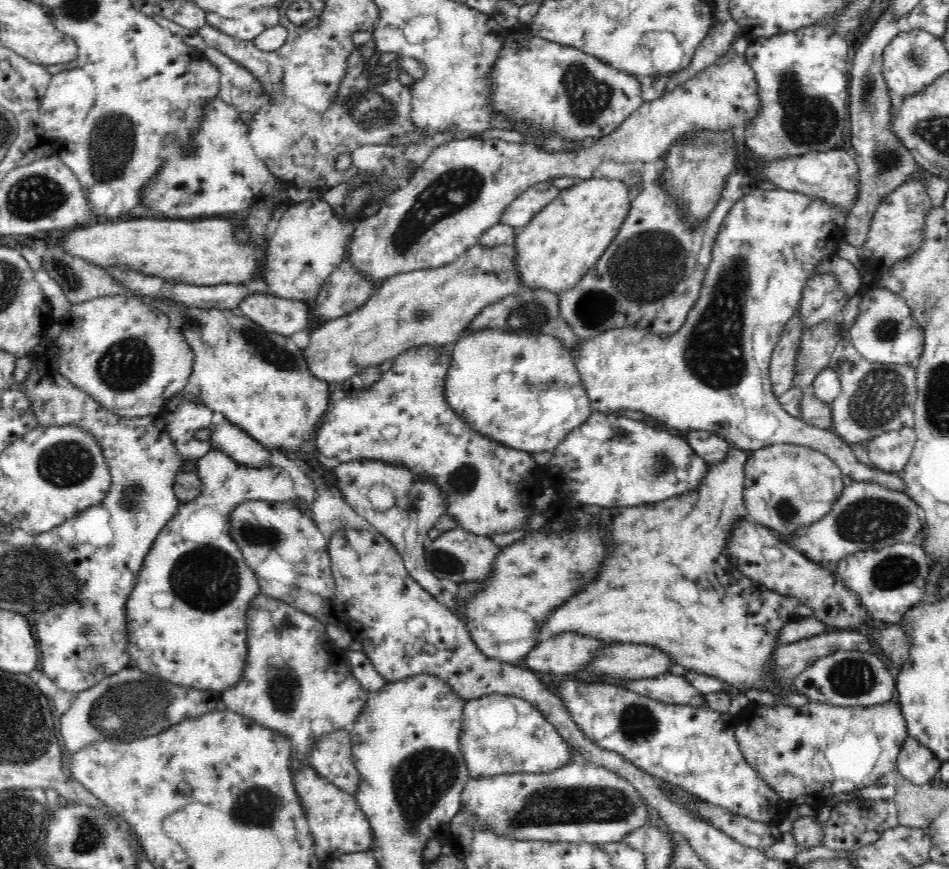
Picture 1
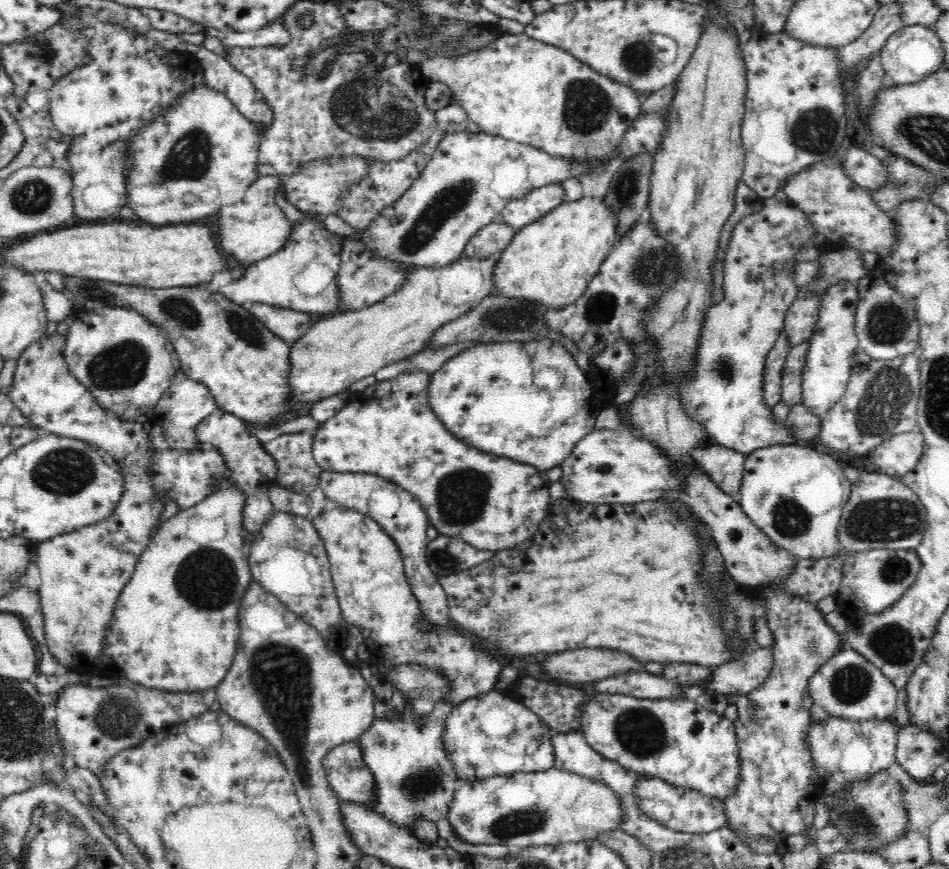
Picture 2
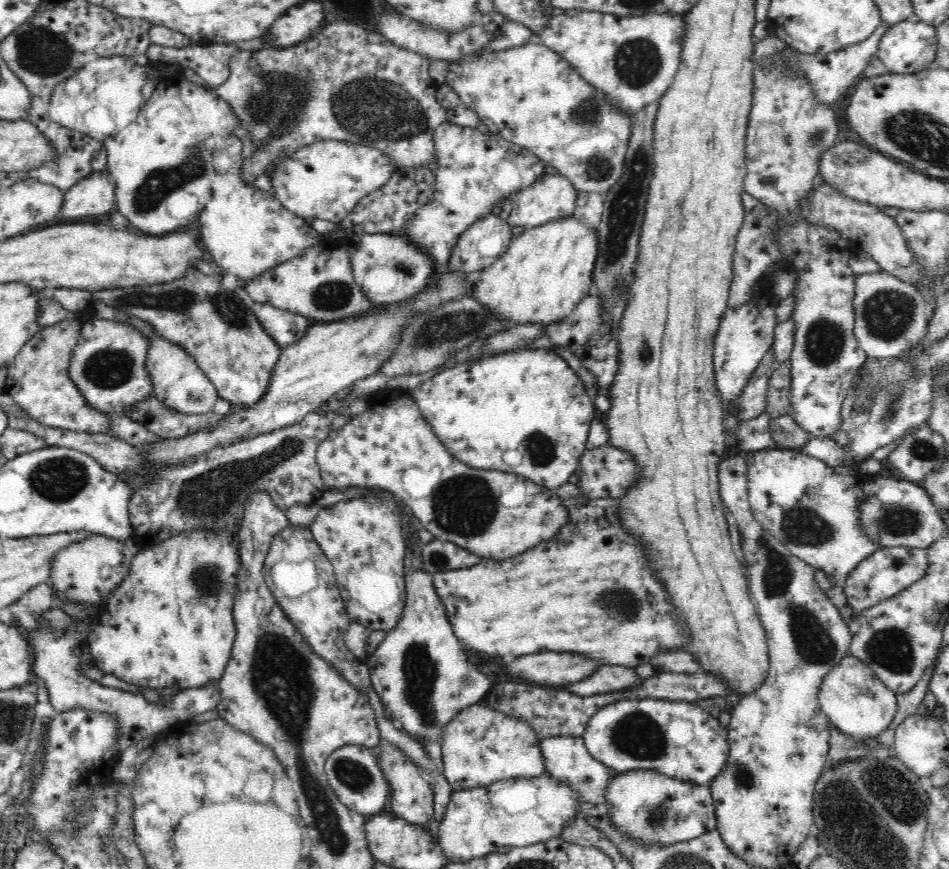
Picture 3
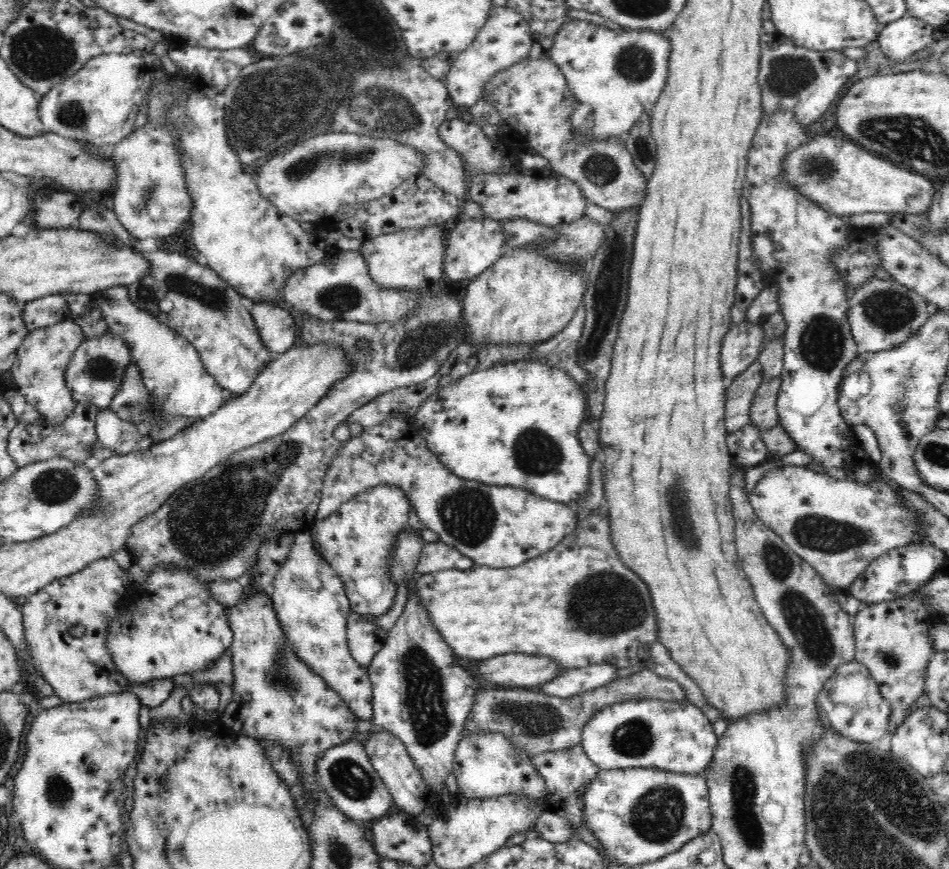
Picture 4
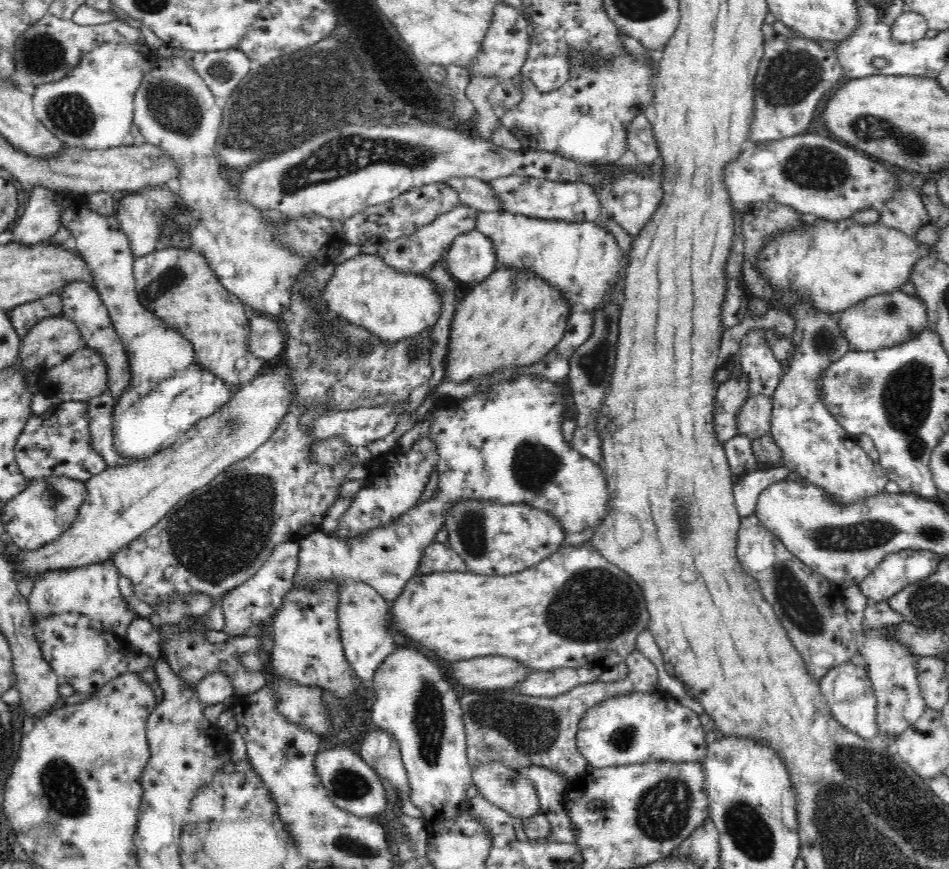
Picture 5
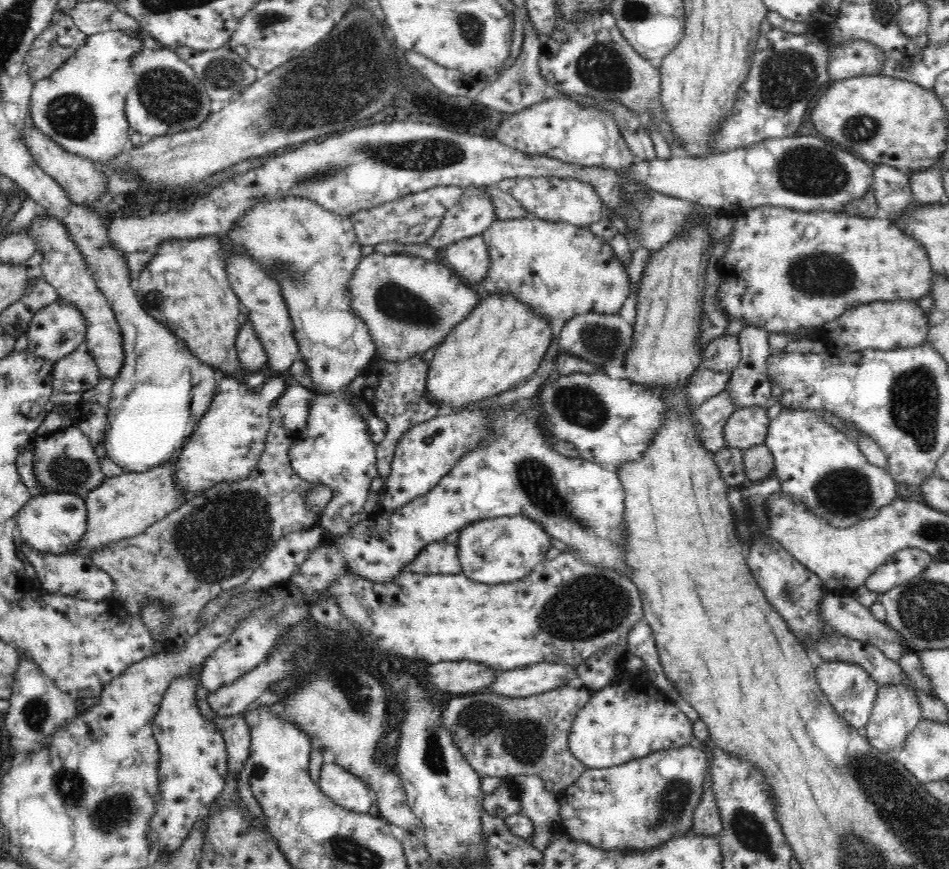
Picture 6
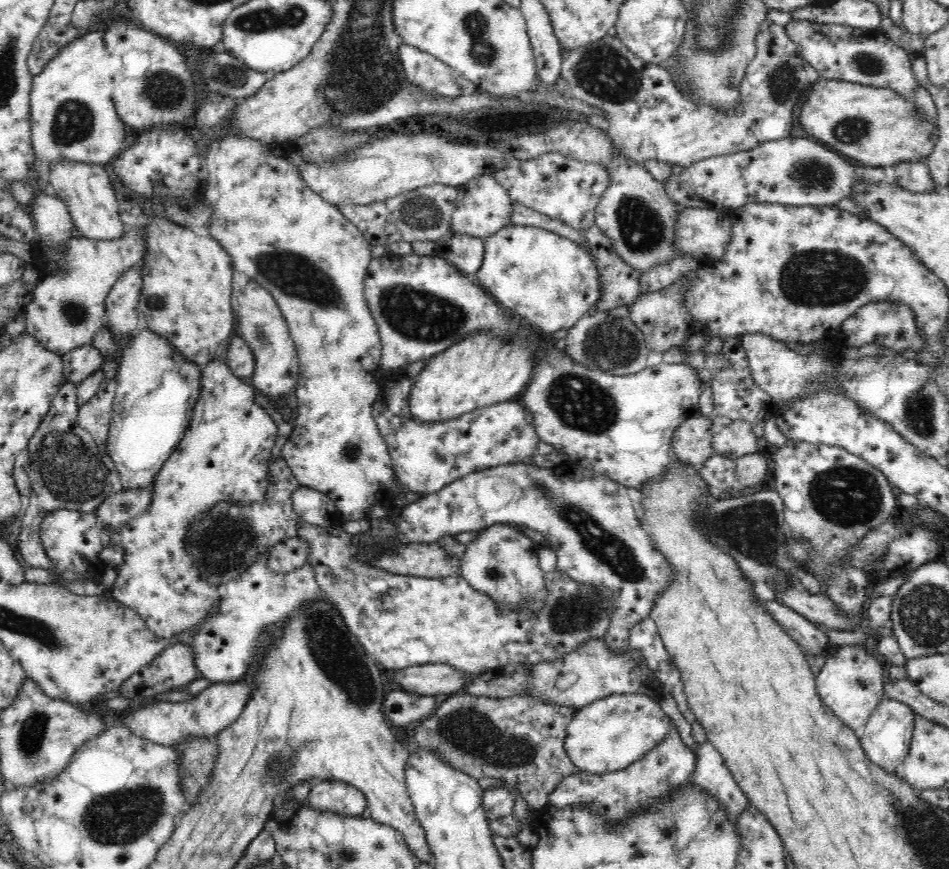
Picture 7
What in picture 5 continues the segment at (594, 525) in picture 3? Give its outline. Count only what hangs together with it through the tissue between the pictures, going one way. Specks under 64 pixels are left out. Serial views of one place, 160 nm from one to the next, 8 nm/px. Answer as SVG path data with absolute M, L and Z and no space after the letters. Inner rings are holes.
M589 541L580 545L563 545L548 558L542 560L532 568L526 568L522 572L516 572L512 576L476 576L466 572L434 572L428 575L416 573L410 577L402 592L391 601L387 601L387 612L389 615L389 627L394 632L400 633L412 642L420 644L426 650L432 650L442 660L470 660L478 656L506 656L512 660L518 660L532 669L554 670L555 668L592 668L599 666L610 668L621 661L625 661L629 654L636 650L635 642L638 634L649 628L649 612L642 589L621 568L608 562Z

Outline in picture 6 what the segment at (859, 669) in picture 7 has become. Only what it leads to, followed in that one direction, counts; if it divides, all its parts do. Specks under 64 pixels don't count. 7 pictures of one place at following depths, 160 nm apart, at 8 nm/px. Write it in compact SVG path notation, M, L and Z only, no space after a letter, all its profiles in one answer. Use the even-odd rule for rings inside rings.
M821 660L815 667L815 675L825 697L831 702L837 714L851 727L863 732L878 696L877 682L862 666L844 661Z

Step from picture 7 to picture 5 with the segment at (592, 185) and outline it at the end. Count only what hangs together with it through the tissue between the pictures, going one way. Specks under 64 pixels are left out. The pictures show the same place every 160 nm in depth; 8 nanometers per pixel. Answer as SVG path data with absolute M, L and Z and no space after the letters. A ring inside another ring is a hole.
M504 176L486 183L492 185L494 195L500 197L502 210L506 212L553 221L594 222L601 225L600 218L604 212L600 205L600 197L592 185L583 182L567 184L560 180L531 178L531 176Z

